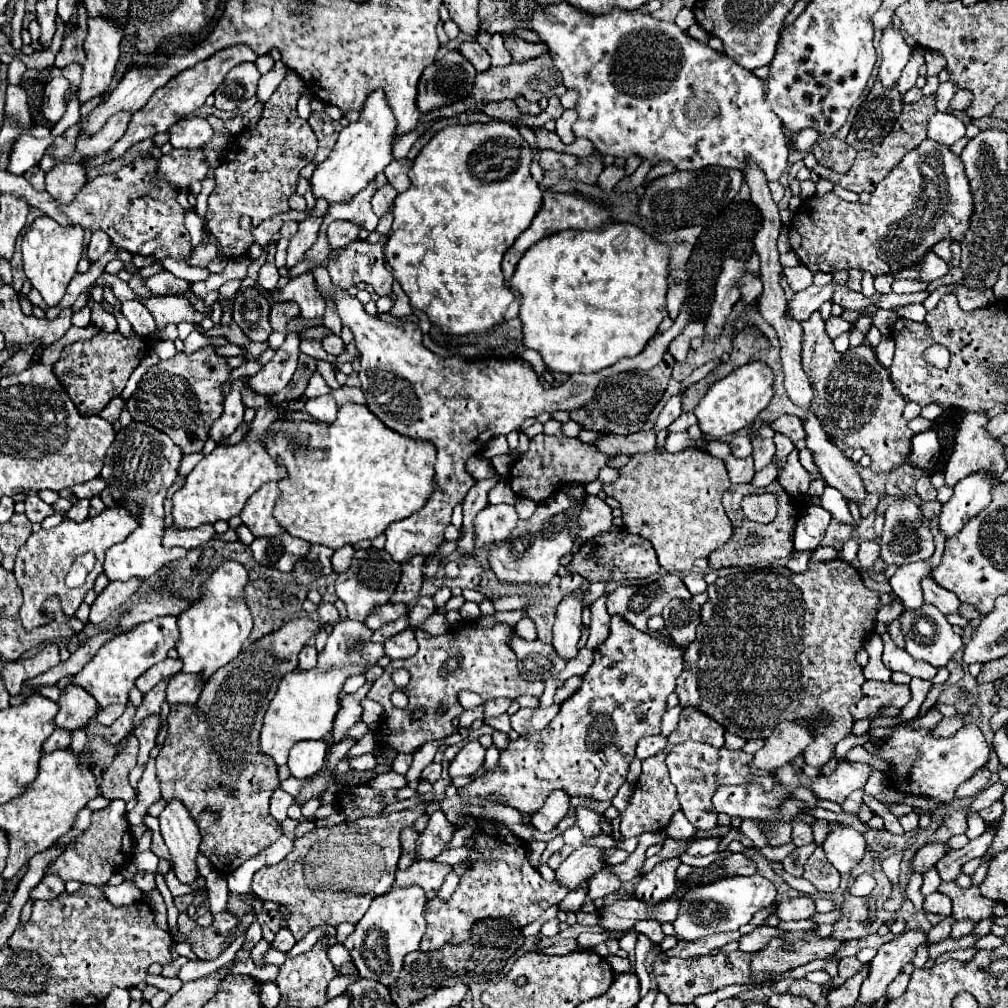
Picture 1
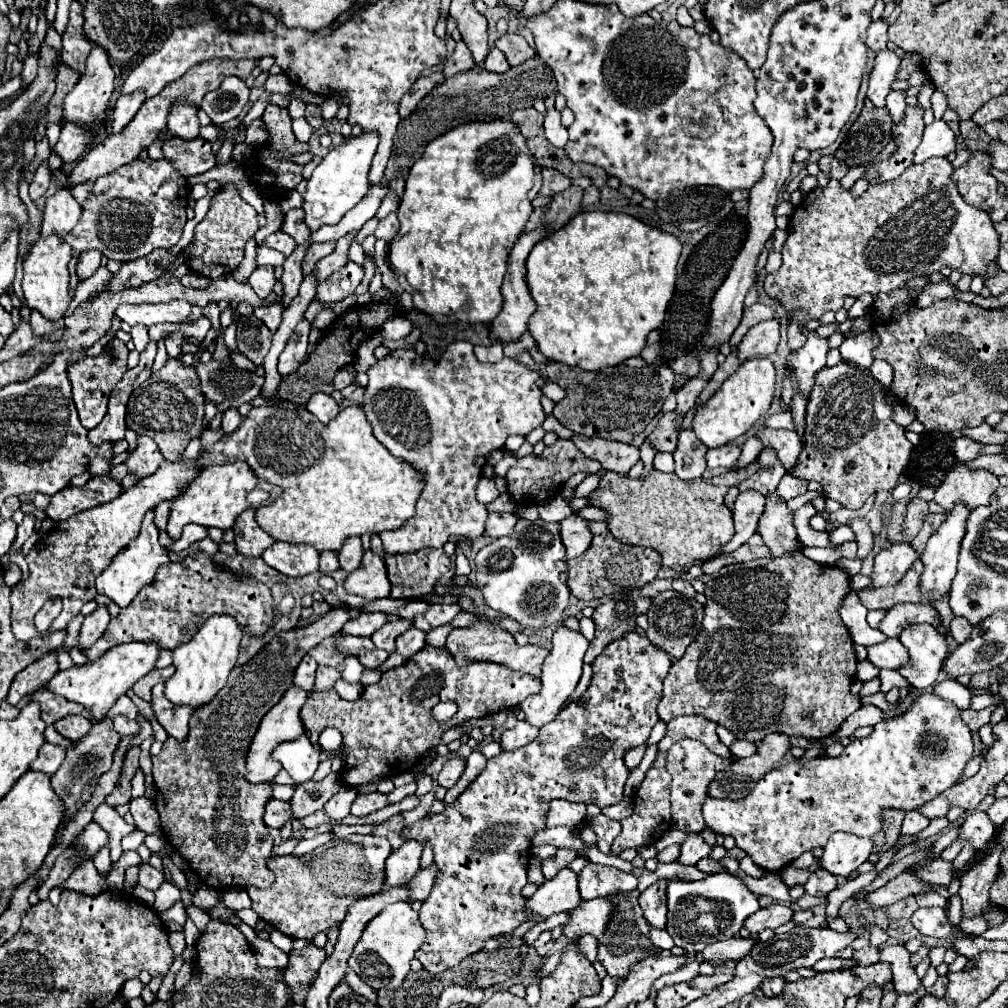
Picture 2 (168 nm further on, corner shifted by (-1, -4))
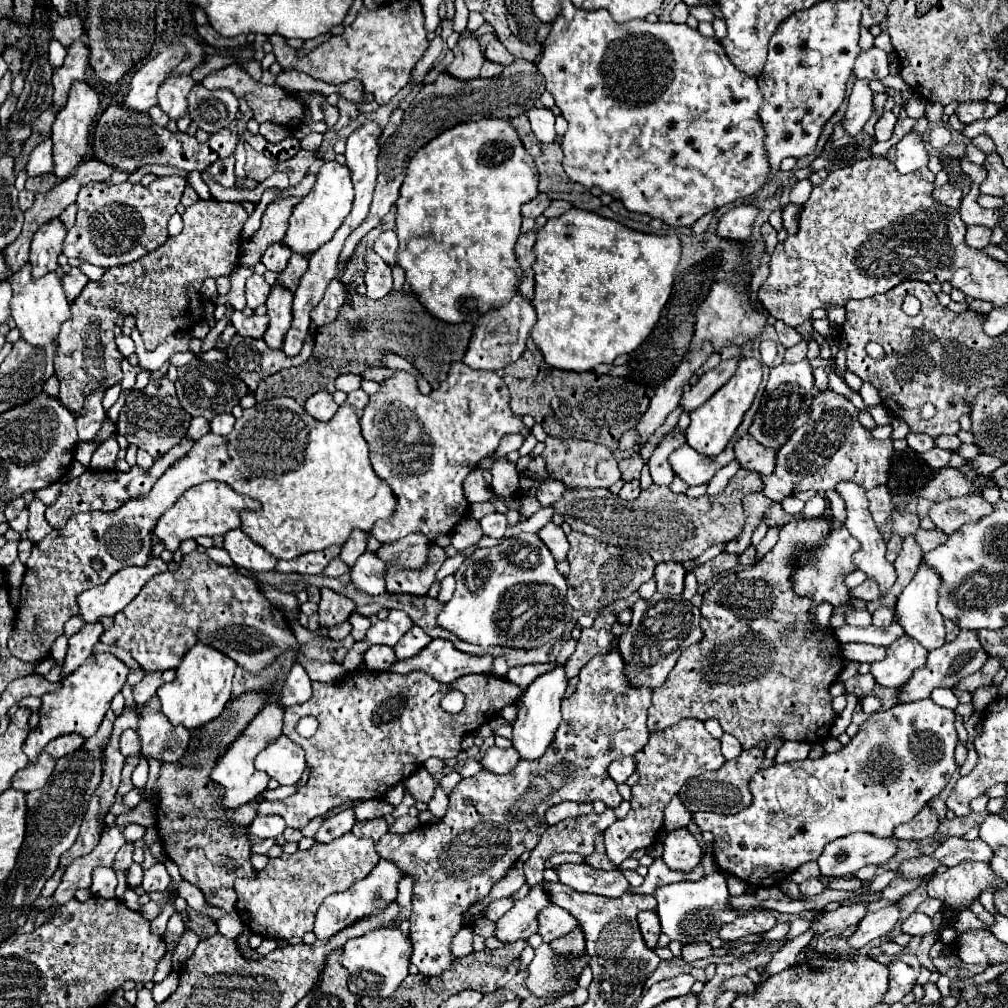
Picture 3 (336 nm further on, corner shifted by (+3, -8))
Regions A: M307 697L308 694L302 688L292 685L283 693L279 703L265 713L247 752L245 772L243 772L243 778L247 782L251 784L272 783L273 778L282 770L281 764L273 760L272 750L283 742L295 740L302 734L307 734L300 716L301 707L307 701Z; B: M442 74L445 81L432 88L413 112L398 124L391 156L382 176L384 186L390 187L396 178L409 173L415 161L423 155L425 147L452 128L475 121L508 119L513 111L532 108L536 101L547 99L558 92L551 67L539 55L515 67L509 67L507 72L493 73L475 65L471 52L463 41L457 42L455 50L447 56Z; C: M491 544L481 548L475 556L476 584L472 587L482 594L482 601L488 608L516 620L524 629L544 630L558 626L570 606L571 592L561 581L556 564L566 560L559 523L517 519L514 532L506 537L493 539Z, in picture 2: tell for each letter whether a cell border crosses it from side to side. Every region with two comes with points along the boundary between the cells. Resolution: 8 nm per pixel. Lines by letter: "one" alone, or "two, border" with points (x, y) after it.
A: one
B: two, border (477, 66), (458, 71), (445, 79)
C: one

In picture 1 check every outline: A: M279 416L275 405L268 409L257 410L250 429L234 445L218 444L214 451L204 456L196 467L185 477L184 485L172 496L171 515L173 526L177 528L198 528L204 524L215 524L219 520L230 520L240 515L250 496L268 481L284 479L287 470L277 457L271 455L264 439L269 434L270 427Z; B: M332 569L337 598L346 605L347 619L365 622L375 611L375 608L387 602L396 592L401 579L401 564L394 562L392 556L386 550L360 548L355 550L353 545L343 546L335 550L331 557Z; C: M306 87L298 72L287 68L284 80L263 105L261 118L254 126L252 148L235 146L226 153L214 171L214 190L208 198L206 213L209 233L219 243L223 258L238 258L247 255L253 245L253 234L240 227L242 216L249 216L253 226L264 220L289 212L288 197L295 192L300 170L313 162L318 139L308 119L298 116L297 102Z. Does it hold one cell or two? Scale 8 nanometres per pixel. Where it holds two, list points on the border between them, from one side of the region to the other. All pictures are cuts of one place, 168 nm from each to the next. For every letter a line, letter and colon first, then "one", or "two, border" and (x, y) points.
A: one
B: two, border (355, 550), (347, 568), (334, 576)
C: one

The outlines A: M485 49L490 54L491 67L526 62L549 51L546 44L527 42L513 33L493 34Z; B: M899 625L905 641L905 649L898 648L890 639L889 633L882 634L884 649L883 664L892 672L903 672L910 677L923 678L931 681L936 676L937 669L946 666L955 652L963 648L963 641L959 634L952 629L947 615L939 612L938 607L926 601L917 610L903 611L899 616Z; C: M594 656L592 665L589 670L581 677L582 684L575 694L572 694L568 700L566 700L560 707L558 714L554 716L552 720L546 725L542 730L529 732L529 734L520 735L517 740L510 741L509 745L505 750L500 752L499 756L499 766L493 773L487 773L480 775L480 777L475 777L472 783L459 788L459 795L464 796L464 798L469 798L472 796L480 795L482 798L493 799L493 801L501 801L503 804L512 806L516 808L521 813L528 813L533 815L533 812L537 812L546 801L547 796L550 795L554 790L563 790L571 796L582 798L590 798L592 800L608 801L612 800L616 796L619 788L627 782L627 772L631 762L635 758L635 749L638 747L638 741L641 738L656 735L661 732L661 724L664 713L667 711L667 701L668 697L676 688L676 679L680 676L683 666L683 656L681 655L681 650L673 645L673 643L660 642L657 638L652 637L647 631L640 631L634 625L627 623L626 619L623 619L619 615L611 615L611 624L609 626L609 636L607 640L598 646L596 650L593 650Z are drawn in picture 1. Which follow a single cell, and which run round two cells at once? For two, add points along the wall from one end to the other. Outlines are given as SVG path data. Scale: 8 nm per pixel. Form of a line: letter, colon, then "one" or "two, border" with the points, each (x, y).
A: two, border (504, 35), (504, 45), (513, 62)
B: two, border (905, 648), (914, 658), (927, 661), (936, 669)
C: one

